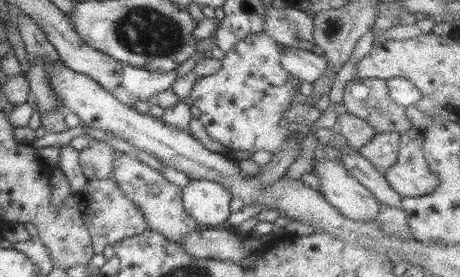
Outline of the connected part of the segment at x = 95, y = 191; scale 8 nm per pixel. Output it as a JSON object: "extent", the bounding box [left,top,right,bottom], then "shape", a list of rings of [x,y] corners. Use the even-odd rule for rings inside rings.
{"extent":[79,176,148,254],"shape":[[[113,176],[108,179],[88,180],[79,195],[82,219],[90,233],[95,254],[103,254],[106,247],[113,246],[122,239],[141,235],[148,229],[142,211],[133,204],[133,201],[125,198]]]}

